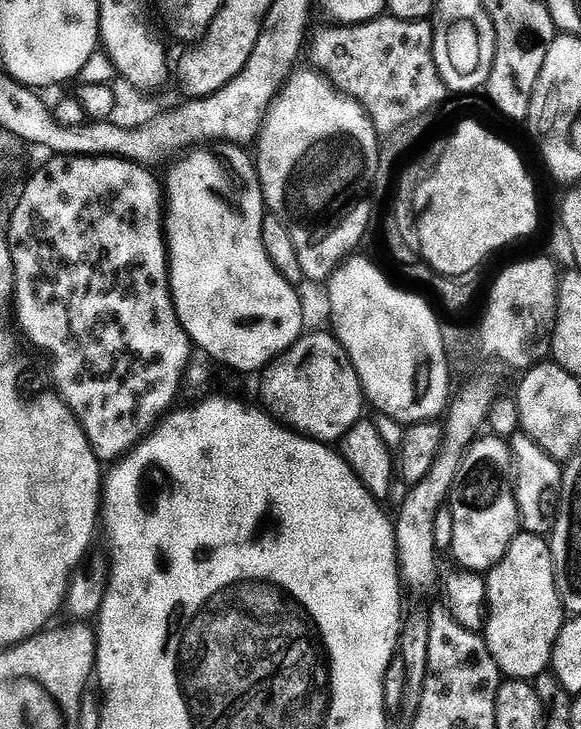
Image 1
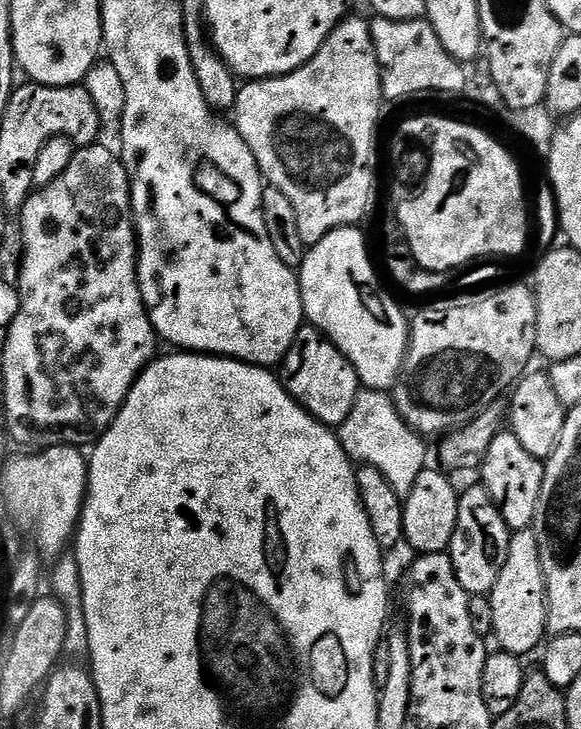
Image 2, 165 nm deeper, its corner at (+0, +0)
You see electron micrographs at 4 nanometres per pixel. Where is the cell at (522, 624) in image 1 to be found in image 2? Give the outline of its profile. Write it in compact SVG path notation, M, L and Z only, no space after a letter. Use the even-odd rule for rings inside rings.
M532 528L512 532L506 566L502 566L502 574L498 574L498 582L490 593L490 599L494 614L492 636L503 651L524 658L527 652L534 651L536 647L539 649L545 643L548 632L548 591L542 570L540 543Z

